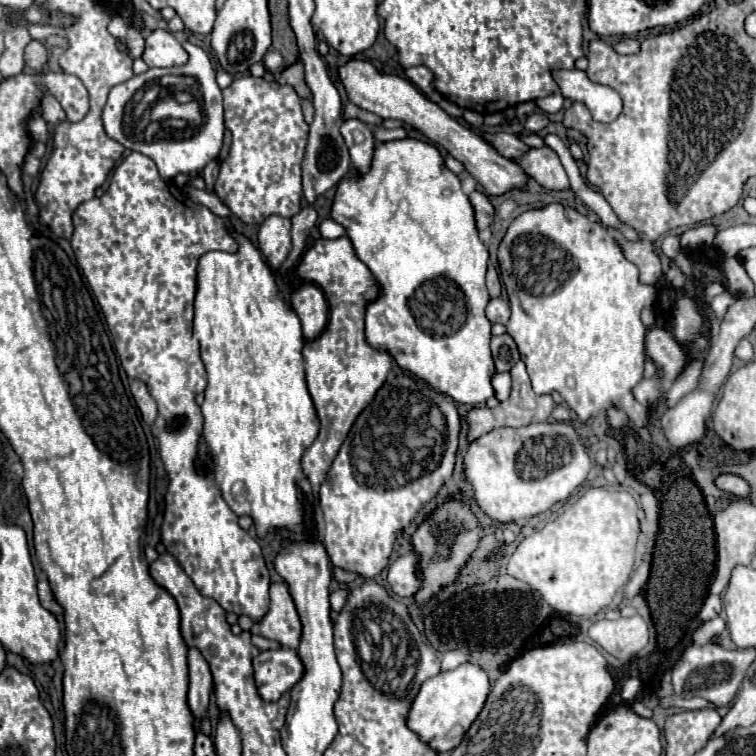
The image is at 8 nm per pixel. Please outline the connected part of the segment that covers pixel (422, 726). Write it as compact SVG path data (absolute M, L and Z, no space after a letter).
M461 664L455 670L439 672L437 676L423 682L419 694L415 696L411 710L407 714L407 724L413 732L421 736L423 742L427 742L437 752L447 752L463 740L467 728L475 722L479 716L487 696L489 696L489 676L487 672L477 664Z

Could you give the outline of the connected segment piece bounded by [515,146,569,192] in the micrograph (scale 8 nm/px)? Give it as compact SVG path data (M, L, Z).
M531 148L523 158L515 160L533 180L537 180L543 188L559 192L569 188L569 178L565 168L561 166L559 156L549 148Z

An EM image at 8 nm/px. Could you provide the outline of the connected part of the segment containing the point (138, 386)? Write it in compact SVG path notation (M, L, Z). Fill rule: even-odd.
M131 380L131 394L141 410L141 416L143 416L143 422L147 424L153 424L155 418L157 418L157 404L155 400L151 398L147 386L141 382L141 380Z

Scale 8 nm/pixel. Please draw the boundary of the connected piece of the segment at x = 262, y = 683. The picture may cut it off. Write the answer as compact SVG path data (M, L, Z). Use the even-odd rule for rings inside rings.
M285 646L261 652L253 660L253 670L259 694L265 702L277 702L283 692L291 690L303 678L305 672L297 650Z

